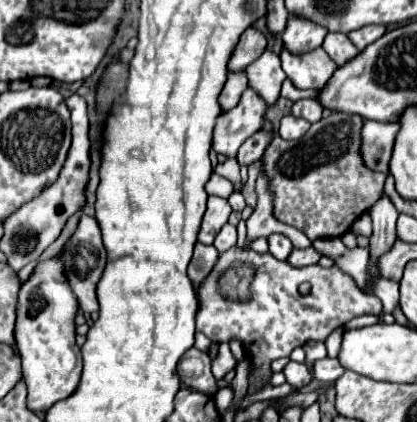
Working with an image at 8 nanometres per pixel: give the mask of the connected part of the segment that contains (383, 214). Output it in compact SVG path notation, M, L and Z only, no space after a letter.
M387 195L381 201L377 201L371 207L369 213L371 213L371 221L373 221L373 233L369 237L369 253L371 253L369 273L373 277L377 277L377 259L379 259L379 255L389 251L389 247L397 239L395 221L397 221L399 213L397 213L397 209L393 207L393 203L389 201Z

